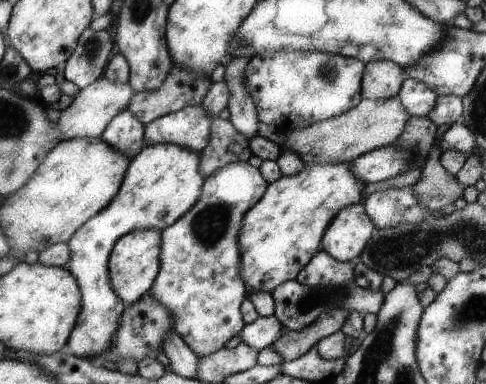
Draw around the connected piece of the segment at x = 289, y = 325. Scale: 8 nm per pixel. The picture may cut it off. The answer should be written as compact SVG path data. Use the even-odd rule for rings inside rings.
M292 279L281 284L271 292L275 300L275 315L288 331L301 331L315 321L321 314L330 313L336 309L348 312L356 311L362 316L368 313L377 314L385 299L382 291L371 291L358 286L355 280L340 287L328 285L327 287L309 287L301 279Z

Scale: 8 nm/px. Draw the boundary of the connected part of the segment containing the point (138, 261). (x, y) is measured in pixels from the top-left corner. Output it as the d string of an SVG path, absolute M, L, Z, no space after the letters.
M156 229L131 232L120 239L111 258L111 277L120 298L129 306L143 298L159 276L162 232Z

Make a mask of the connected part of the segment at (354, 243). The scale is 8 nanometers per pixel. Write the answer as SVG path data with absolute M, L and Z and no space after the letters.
M363 201L348 205L331 220L322 238L322 250L339 261L357 260L375 229Z

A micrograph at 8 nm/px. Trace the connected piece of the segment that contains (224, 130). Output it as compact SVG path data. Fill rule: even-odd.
M219 116L211 122L211 138L206 147L200 152L200 172L205 177L213 175L219 168L230 163L246 163L253 155L250 150L249 140L236 130L229 119L221 119Z

